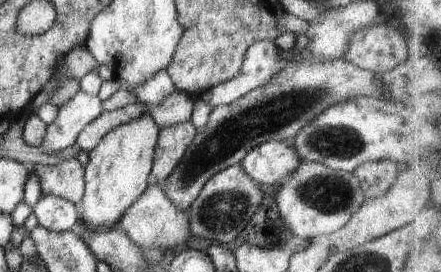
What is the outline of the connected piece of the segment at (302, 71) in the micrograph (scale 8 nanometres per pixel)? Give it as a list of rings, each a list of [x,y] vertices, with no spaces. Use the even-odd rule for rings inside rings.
[[[314,61],[306,66],[293,62],[265,86],[231,104],[213,108],[207,124],[196,132],[181,162],[171,176],[162,181],[163,192],[179,210],[188,212],[205,183],[218,172],[240,164],[250,149],[269,141],[291,142],[303,126],[329,106],[363,96],[383,98],[383,84],[374,72],[357,68],[347,61]]]

